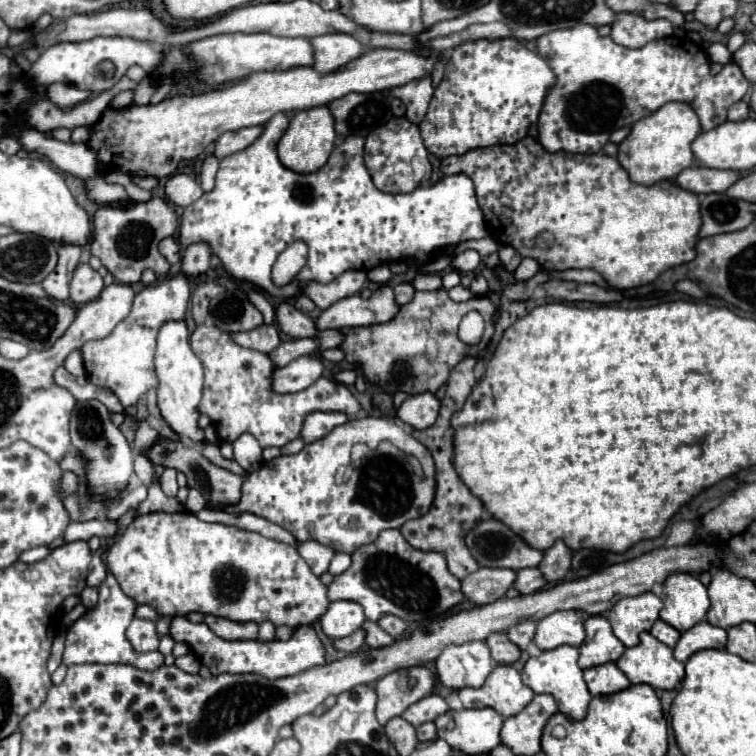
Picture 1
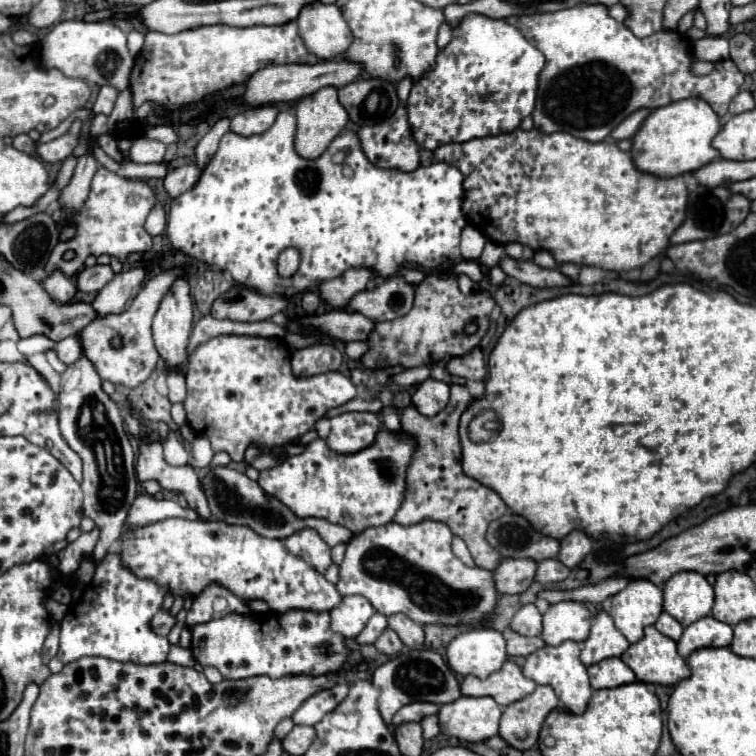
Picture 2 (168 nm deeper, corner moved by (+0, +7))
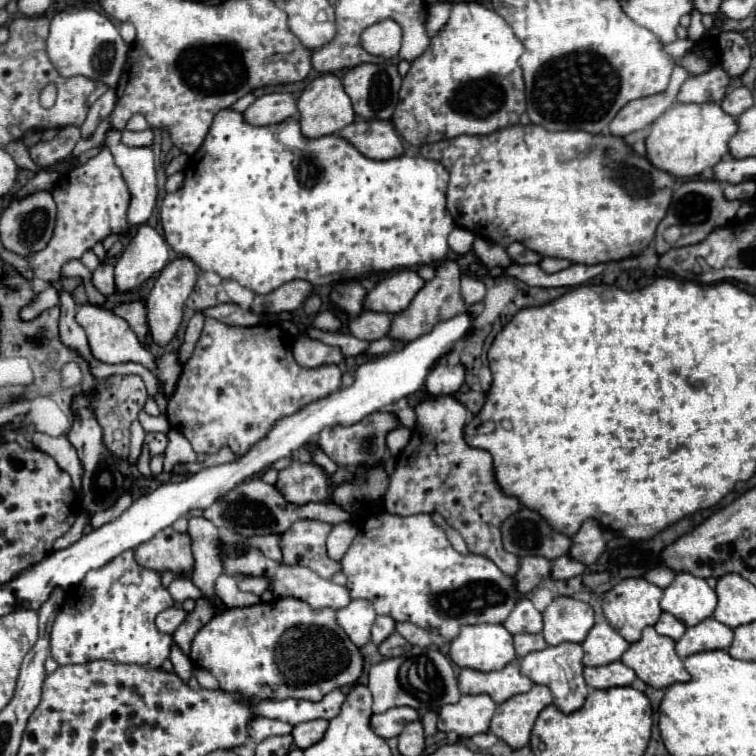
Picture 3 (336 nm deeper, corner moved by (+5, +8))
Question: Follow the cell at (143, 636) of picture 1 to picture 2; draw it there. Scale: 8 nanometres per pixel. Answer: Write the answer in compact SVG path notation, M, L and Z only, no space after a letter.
M159 609L159 613L155 613L155 617L151 619L151 625L155 629L155 633L159 635L167 635L171 631L171 627L175 625L175 615L171 615L165 609Z

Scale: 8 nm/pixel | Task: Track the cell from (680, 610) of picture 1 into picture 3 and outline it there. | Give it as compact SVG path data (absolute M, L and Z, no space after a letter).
M678 572L674 582L664 590L660 600L664 612L676 616L684 626L696 626L712 616L716 608L716 592L690 572Z

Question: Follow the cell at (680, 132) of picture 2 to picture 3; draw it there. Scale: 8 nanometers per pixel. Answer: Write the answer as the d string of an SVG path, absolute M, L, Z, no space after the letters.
M716 102L678 104L654 120L650 134L646 136L646 158L652 166L672 176L698 176L706 168L714 168L728 154L728 140L736 130L736 118L726 114Z

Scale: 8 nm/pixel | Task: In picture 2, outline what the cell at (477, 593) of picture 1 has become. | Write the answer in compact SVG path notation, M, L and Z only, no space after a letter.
M503 559L499 569L495 569L497 591L503 593L523 593L535 581L537 561L531 559Z

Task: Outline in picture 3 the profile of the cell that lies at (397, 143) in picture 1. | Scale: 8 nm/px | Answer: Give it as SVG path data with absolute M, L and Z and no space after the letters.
M358 120L342 128L340 136L372 160L392 160L404 154L402 140L390 120Z

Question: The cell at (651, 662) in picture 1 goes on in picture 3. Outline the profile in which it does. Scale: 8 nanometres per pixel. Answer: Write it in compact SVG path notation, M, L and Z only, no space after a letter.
M648 626L642 630L642 638L638 642L630 644L630 648L622 654L622 662L628 668L632 668L642 682L646 682L648 686L654 686L654 688L668 688L670 684L676 684L676 682L688 682L690 674L686 672L682 660L678 658L674 644L676 642L672 638L660 636L652 626Z

